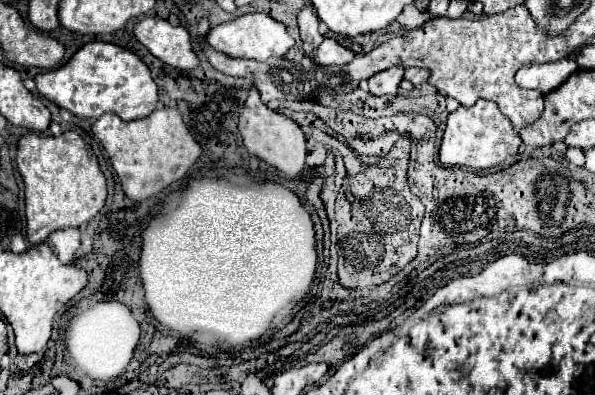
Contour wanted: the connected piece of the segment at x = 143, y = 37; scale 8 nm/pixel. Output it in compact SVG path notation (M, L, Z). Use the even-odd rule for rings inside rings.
M147 16L135 24L133 32L137 40L161 62L179 70L193 70L199 66L199 58L193 52L185 26L173 26L169 20Z

